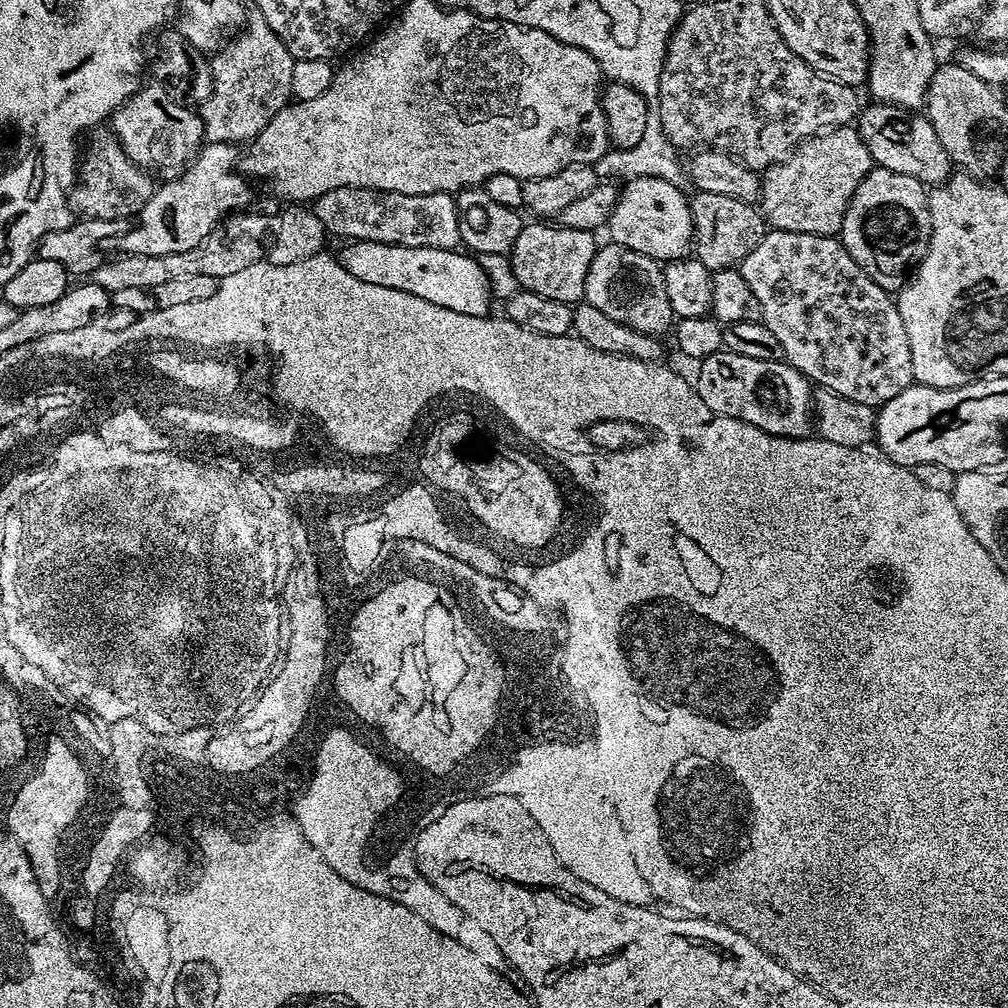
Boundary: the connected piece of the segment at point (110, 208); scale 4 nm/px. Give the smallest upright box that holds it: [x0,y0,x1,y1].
[70,131,154,220]

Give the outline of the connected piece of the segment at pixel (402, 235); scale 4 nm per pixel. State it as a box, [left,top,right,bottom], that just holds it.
[311,188,462,252]

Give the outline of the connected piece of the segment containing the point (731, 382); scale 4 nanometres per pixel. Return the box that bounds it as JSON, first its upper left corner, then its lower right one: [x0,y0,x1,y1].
[694,350,814,441]

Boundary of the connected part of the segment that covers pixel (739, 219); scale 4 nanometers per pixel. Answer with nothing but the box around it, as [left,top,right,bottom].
[691,191,766,273]

